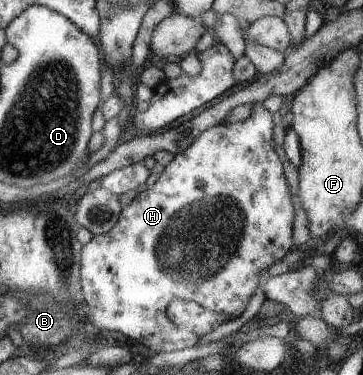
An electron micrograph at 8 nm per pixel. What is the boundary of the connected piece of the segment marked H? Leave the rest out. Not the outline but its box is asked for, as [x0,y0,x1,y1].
[82,104,295,353]

